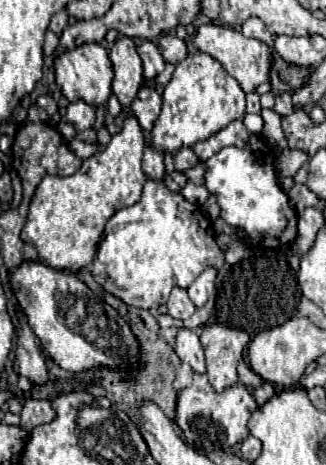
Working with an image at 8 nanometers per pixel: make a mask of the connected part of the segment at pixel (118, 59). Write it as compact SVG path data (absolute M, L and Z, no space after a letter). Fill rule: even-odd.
M120 36L110 48L110 60L114 66L112 90L120 104L128 108L144 82L142 60L136 52L136 42L128 36Z

